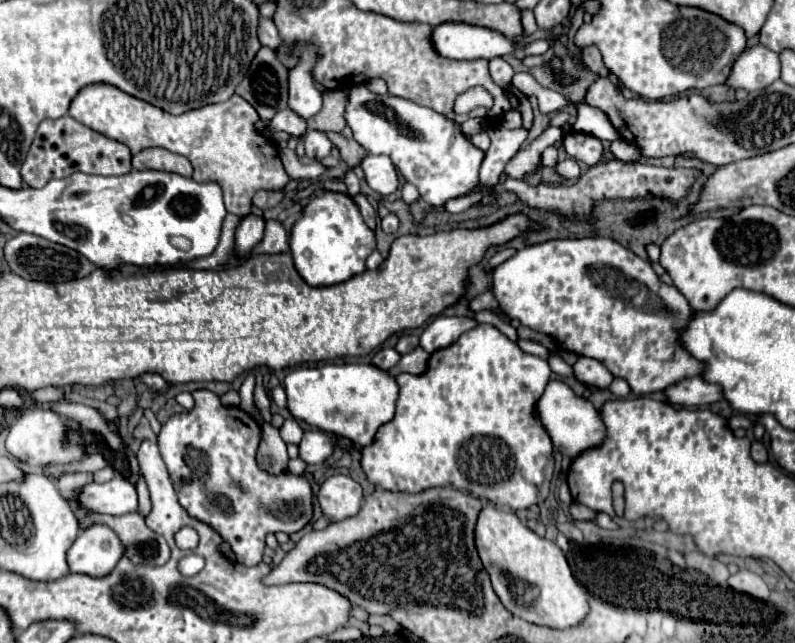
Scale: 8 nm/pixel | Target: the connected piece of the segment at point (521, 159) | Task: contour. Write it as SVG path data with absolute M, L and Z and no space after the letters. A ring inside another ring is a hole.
M548 129L538 139L534 139L526 149L520 149L504 167L506 177L510 179L526 179L534 175L542 163L542 151L548 145L554 145L554 141L562 139L562 129Z

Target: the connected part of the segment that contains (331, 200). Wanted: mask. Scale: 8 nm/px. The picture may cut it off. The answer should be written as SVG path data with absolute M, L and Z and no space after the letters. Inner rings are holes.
M320 191L302 207L300 219L290 229L290 255L298 275L310 287L338 285L366 271L366 257L376 249L376 237L364 223L354 199L346 193Z

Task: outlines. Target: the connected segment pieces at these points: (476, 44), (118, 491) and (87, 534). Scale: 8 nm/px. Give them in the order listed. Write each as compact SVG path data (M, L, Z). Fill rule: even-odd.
M440 23L438 27L432 29L432 47L434 51L444 57L444 59L494 59L494 57L504 57L514 53L518 59L524 59L527 56L541 55L548 49L545 40L531 42L522 48L512 47L510 39L500 35L498 31L492 31L488 27L476 27L468 23Z
M122 477L108 483L90 483L80 491L78 503L96 513L126 515L138 509L136 485Z
M92 525L80 531L74 545L68 549L68 567L72 573L88 577L108 575L122 557L120 539L106 525Z

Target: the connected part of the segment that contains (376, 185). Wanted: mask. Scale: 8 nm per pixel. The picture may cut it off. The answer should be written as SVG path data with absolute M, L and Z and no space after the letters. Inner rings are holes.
M368 153L360 161L360 167L364 171L364 179L370 185L370 189L378 191L380 195L390 195L398 189L398 173L386 155Z

